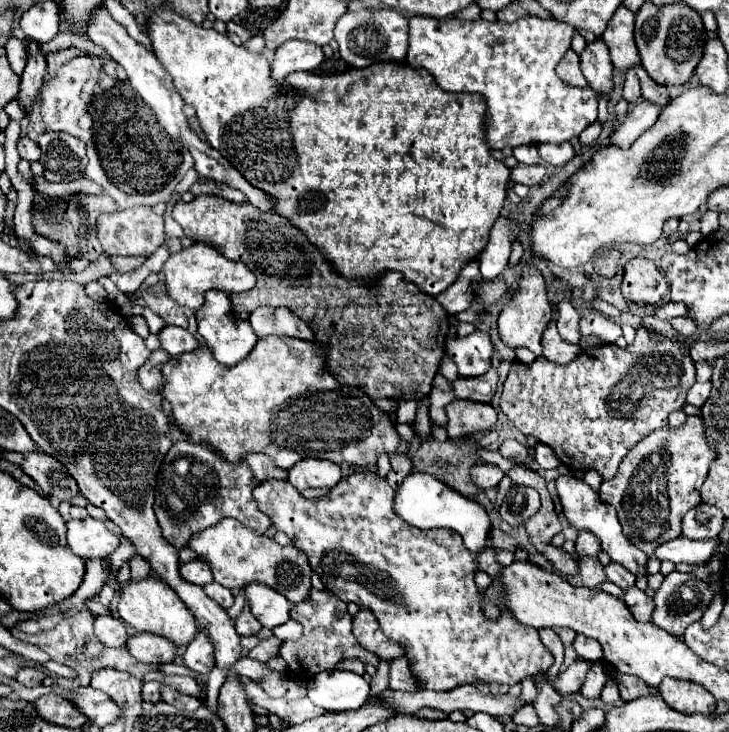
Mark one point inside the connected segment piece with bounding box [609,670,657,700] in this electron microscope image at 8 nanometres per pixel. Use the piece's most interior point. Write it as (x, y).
(630, 687)

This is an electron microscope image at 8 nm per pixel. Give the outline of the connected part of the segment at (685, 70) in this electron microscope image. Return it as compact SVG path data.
M645 2L637 12L635 42L641 56L641 66L657 84L681 86L689 82L695 66L701 60L705 46L705 28L701 16L687 4L653 6L651 2Z

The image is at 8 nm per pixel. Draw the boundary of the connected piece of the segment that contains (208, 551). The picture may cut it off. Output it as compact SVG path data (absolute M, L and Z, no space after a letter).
M223 518L223 522L195 534L189 542L189 548L207 558L207 564L213 570L215 582L219 582L221 586L229 590L243 588L251 582L259 582L281 592L293 604L305 602L307 594L311 592L313 570L303 550L299 550L293 544L279 546L273 538L267 538L265 534L259 536L253 530L245 528L243 524L235 522L233 518Z

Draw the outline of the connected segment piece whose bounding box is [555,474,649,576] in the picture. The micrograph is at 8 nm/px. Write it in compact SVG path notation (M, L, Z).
M571 474L559 476L555 484L557 492L559 492L561 506L563 506L563 514L565 514L565 518L571 522L571 526L575 526L579 532L581 532L581 530L593 532L593 534L601 540L603 550L611 556L613 562L625 566L629 572L633 572L633 574L637 574L637 576L639 576L639 574L647 576L647 560L649 560L649 558L647 558L647 554L643 554L643 550L639 550L637 546L633 546L633 544L623 536L615 508L609 506L609 504L603 504L603 502L599 500L599 494L597 494L591 486L587 486L585 482L577 480L577 478L571 476Z

